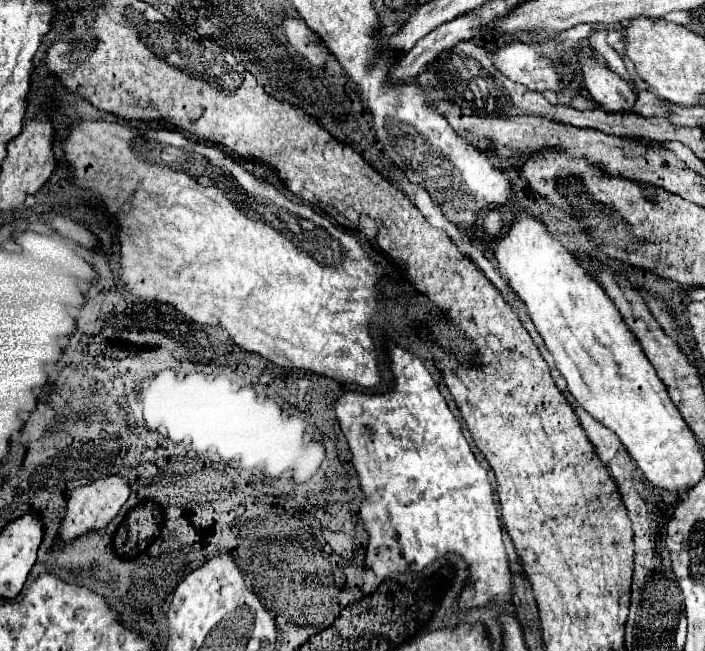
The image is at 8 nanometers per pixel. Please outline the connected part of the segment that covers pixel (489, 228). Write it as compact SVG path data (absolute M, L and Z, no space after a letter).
M488 212L486 218L484 218L484 232L488 236L502 236L506 232L506 226L504 226L504 216L500 212Z

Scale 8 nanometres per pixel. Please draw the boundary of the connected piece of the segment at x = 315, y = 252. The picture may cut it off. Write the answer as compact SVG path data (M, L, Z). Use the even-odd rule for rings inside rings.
M80 122L66 136L64 154L76 172L76 184L100 192L108 210L120 222L120 254L122 254L120 278L124 280L126 288L132 294L138 294L148 300L168 302L176 310L180 310L186 318L190 318L192 322L206 324L206 326L220 324L232 336L232 340L236 344L240 344L248 352L256 352L256 354L268 358L270 362L274 362L278 366L304 368L304 370L310 370L316 374L334 378L338 382L360 384L362 388L376 388L380 384L382 378L378 372L376 348L374 348L374 340L368 330L370 318L378 308L374 282L378 278L380 268L376 268L368 260L356 234L340 228L330 216L314 212L312 206L288 200L272 184L268 184L262 178L252 176L252 172L248 172L238 160L234 160L222 148L208 144L208 142L198 142L194 138L186 138L180 132L144 130L144 128L134 128L130 124L112 124L112 122ZM234 182L240 188L238 192L234 190Z

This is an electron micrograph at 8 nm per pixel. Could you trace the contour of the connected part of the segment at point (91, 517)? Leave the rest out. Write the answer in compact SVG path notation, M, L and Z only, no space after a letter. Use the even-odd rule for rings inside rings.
M118 474L108 476L108 478L100 478L92 484L72 490L72 494L68 496L68 506L66 506L68 514L66 514L62 528L60 528L60 540L70 542L70 540L78 538L80 534L86 534L90 530L106 526L110 520L116 518L118 510L128 500L128 496L130 496L130 482L128 482L128 478L118 476Z

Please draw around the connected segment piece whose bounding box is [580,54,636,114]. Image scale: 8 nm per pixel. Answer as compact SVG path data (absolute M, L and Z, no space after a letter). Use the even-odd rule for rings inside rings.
M580 54L580 62L584 72L584 86L590 92L592 100L604 112L616 114L632 110L636 96L626 80L610 72L610 68L604 64L602 58L590 58L586 54Z

